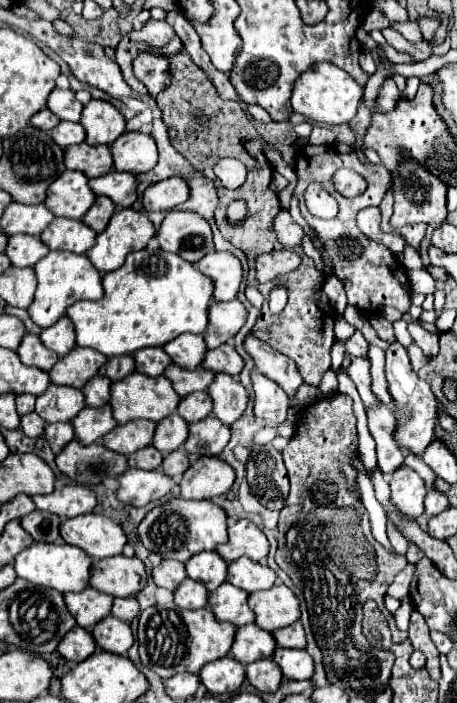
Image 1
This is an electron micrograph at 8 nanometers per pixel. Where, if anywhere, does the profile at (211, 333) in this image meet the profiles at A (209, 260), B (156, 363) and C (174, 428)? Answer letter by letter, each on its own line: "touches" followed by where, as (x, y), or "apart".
A: touches (224, 300)
B: apart
C: apart

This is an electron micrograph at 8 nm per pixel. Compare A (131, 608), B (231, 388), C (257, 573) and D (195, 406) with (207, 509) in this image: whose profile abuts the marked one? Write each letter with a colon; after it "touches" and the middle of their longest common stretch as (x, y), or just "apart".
A: apart
B: apart
C: apart
D: apart

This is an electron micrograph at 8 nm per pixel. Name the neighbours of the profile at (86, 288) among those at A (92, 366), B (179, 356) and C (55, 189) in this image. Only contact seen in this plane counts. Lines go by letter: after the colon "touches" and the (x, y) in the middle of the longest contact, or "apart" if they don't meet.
A: apart
B: apart
C: apart

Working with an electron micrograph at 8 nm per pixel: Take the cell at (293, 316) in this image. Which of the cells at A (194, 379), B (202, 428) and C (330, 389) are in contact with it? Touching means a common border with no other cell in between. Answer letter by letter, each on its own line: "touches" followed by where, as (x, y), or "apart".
A: apart
B: apart
C: touches (322, 377)

